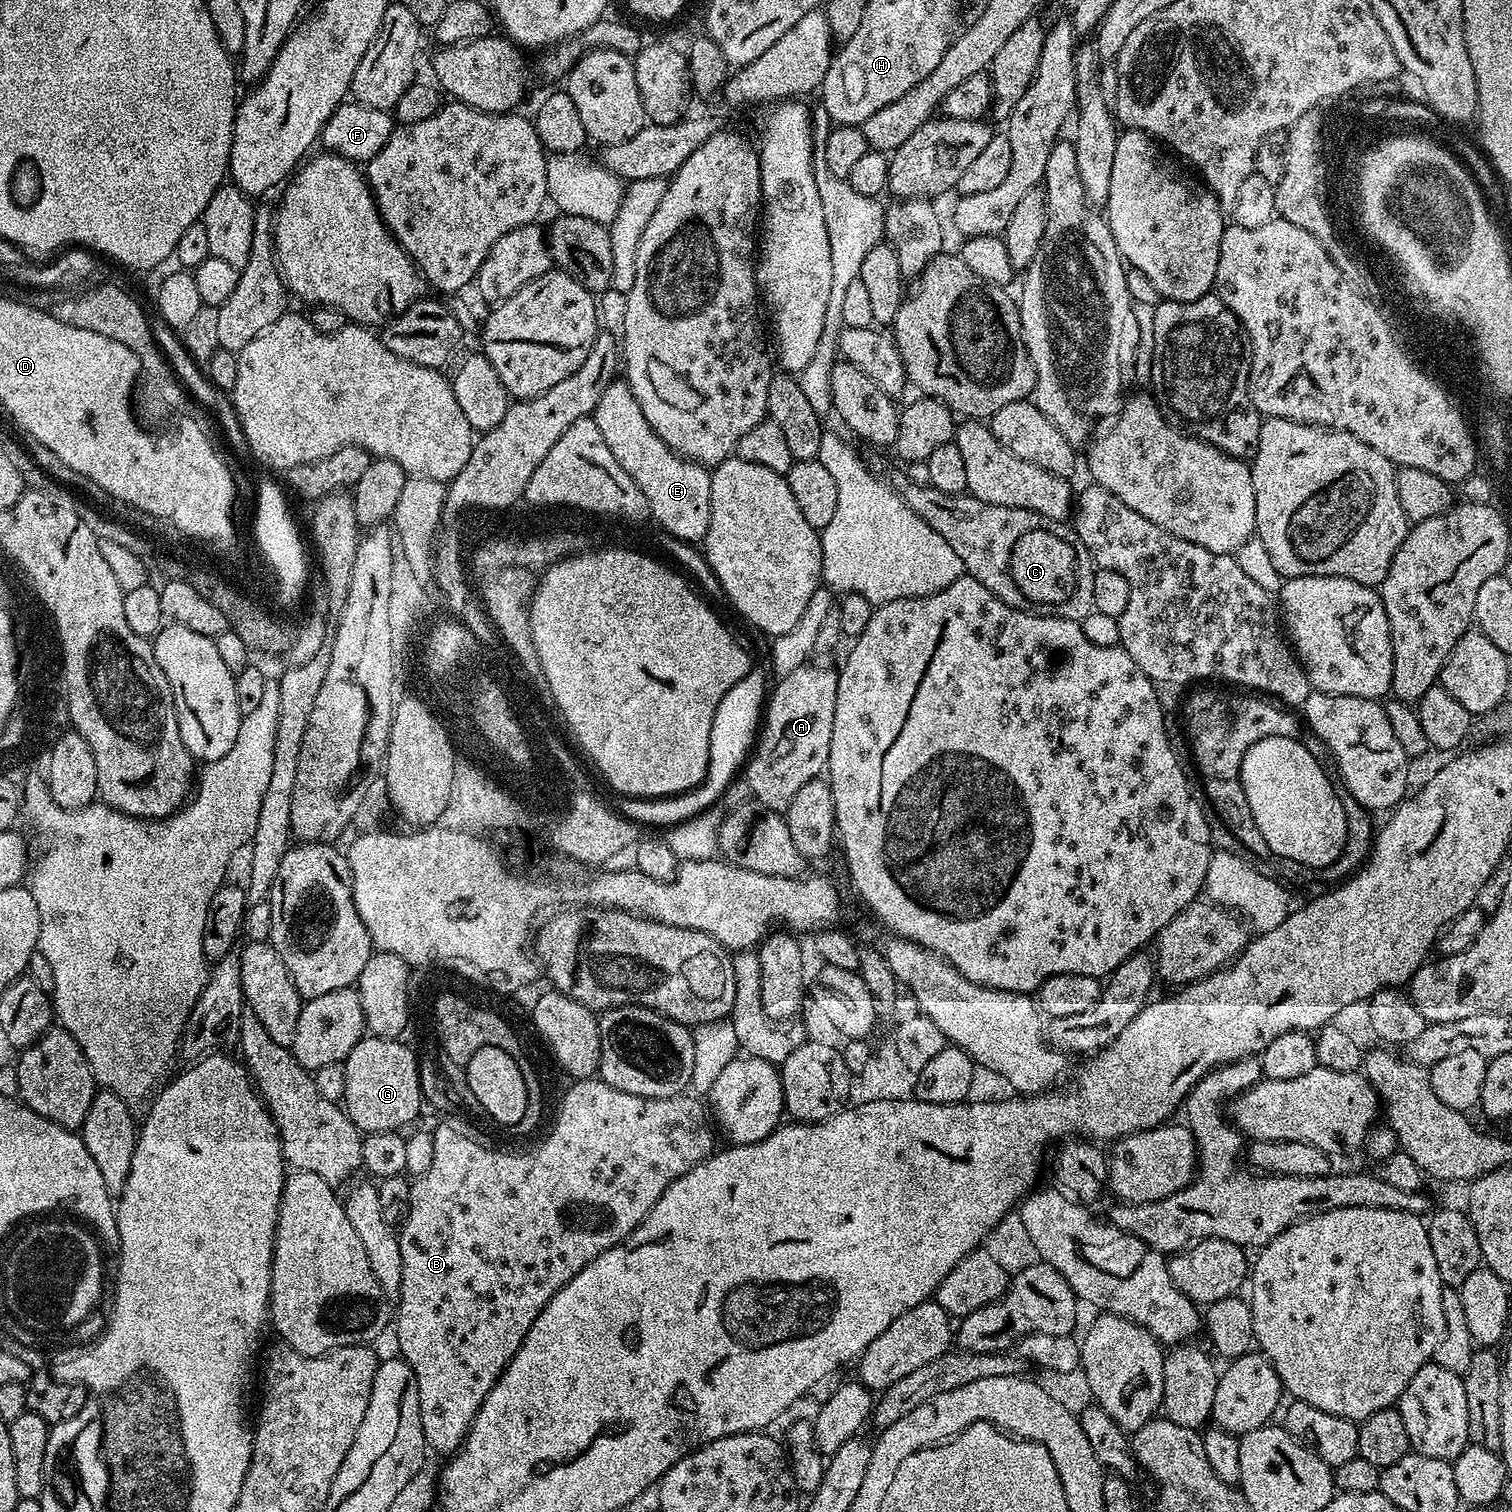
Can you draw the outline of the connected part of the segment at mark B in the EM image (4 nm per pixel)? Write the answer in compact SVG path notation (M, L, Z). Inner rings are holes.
M580 1078L572 1082L572 1085L568 1088L568 1093L561 1098L560 1109L556 1112L556 1125L553 1126L552 1133L550 1133L533 1152L495 1152L494 1149L487 1148L486 1145L479 1144L478 1141L471 1140L468 1136L463 1136L452 1124L440 1124L437 1128L434 1128L432 1132L432 1137L434 1138L434 1158L430 1161L430 1170L426 1170L426 1174L417 1176L411 1181L412 1189L410 1190L410 1198L408 1199L408 1213L404 1215L403 1221L398 1228L400 1249L402 1250L402 1282L400 1283L400 1294L398 1297L398 1303L400 1303L400 1305L397 1306L396 1312L394 1308L396 1344L400 1347L399 1355L408 1363L410 1370L414 1370L414 1378L418 1382L418 1410L422 1418L422 1434L424 1435L425 1445L427 1445L431 1451L433 1448L436 1452L448 1452L447 1454L452 1454L464 1443L465 1438L468 1437L468 1431L472 1429L474 1418L486 1398L486 1394L490 1394L490 1390L498 1382L500 1375L504 1373L505 1366L512 1361L514 1354L522 1346L522 1342L526 1338L526 1334L530 1330L534 1318L538 1318L538 1314L546 1306L546 1302L550 1302L550 1298L554 1298L554 1294L558 1294L558 1290L562 1290L562 1286L566 1286L566 1282L570 1282L570 1278L574 1278L574 1274L578 1274L590 1261L598 1258L598 1254L610 1250L616 1244L623 1244L624 1239L644 1221L646 1214L650 1214L654 1202L658 1202L658 1198L662 1196L664 1191L666 1191L679 1176L686 1174L695 1164L700 1164L707 1156L712 1155L714 1145L712 1145L711 1127L713 1128L713 1125L710 1123L709 1113L706 1111L705 1105L701 1103L695 1095L681 1094L671 1096L670 1098L642 1098L638 1094L626 1094L599 1078Z

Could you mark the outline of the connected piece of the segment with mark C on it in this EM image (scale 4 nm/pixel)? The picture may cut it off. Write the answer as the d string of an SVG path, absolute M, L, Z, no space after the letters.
M1022 510L1022 514L1025 514L1024 518L1026 518L1026 513L1028 513L1028 520L1022 522L1022 528L1018 530L1018 536L1012 538L1012 544L1010 544L1008 554L1006 554L1006 572L1002 572L1002 574L1006 574L1006 578L1008 578L1008 580L1012 582L1012 586L1016 588L1016 594L1018 594L1018 608L1024 612L1034 612L1038 616L1057 616L1058 618L1062 618L1062 610L1064 610L1064 606L1068 606L1070 600L1078 594L1078 588L1082 586L1082 580L1084 580L1084 566L1082 566L1080 552L1078 552L1078 541L1080 541L1080 539L1078 538L1075 527L1069 526L1065 521L1051 520L1037 512L1027 512L1026 510Z

